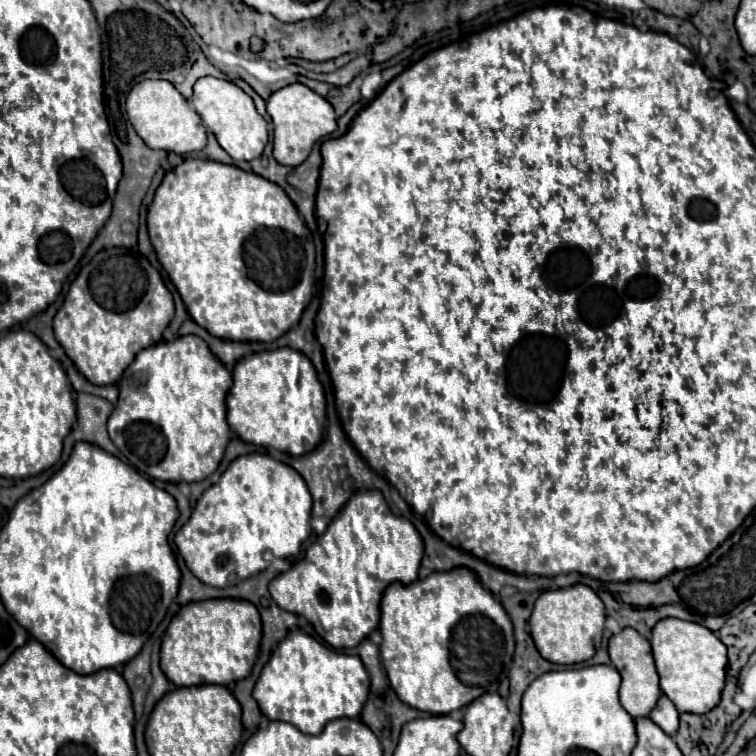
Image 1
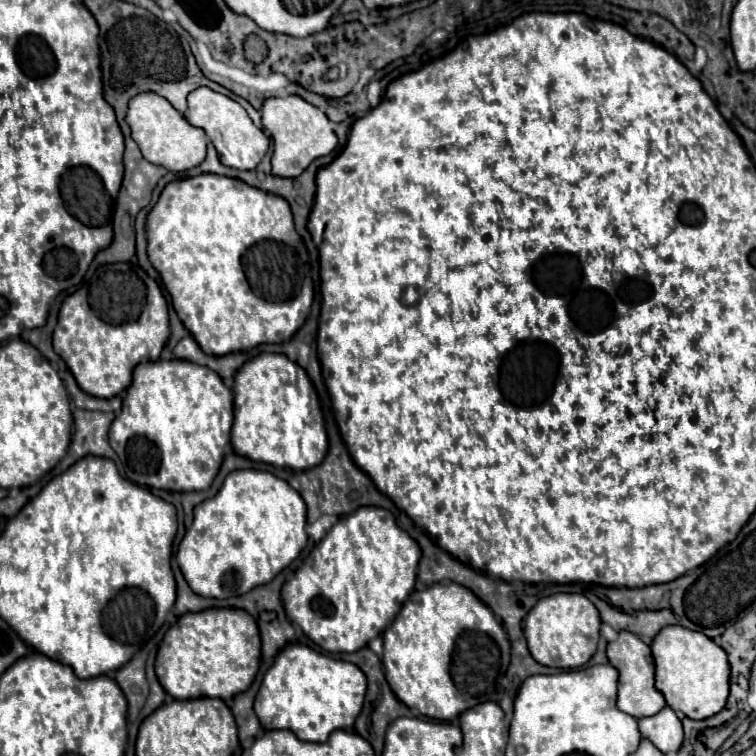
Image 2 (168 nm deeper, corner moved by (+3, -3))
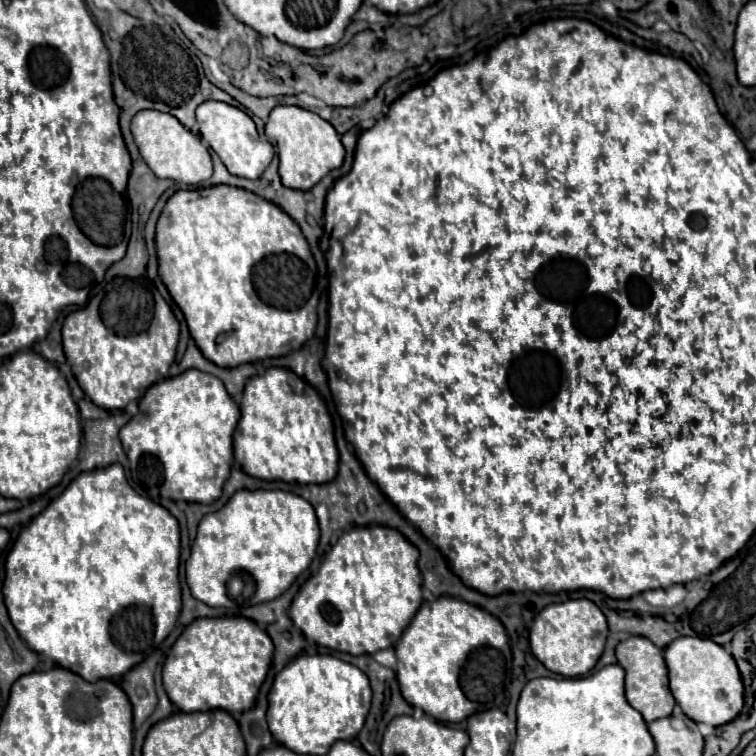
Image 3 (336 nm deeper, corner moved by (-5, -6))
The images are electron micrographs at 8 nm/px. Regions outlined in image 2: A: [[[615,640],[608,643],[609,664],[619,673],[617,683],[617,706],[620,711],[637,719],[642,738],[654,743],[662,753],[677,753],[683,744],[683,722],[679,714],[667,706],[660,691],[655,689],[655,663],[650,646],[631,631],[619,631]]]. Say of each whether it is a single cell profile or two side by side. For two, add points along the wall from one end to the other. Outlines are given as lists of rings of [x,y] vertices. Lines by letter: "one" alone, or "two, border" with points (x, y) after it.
A: two, border (666, 706), (663, 706), (654, 714), (642, 716), (637, 720)

